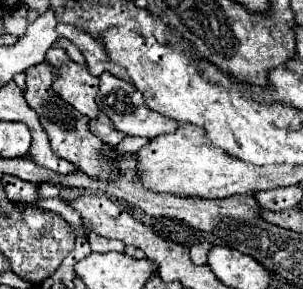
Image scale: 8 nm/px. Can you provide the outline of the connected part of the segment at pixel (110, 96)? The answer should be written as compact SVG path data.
M104 72L104 74L100 76L100 90L98 90L98 94L96 94L96 104L98 104L100 112L104 112L104 114L112 120L114 128L116 128L118 132L128 134L128 136L156 138L156 136L160 136L160 134L168 134L168 132L174 132L174 130L178 128L178 122L174 122L172 118L162 116L160 112L154 112L154 110L146 104L142 92L138 92L130 82L124 82L124 80L120 80L120 78L116 78L116 76L108 74L108 72Z

